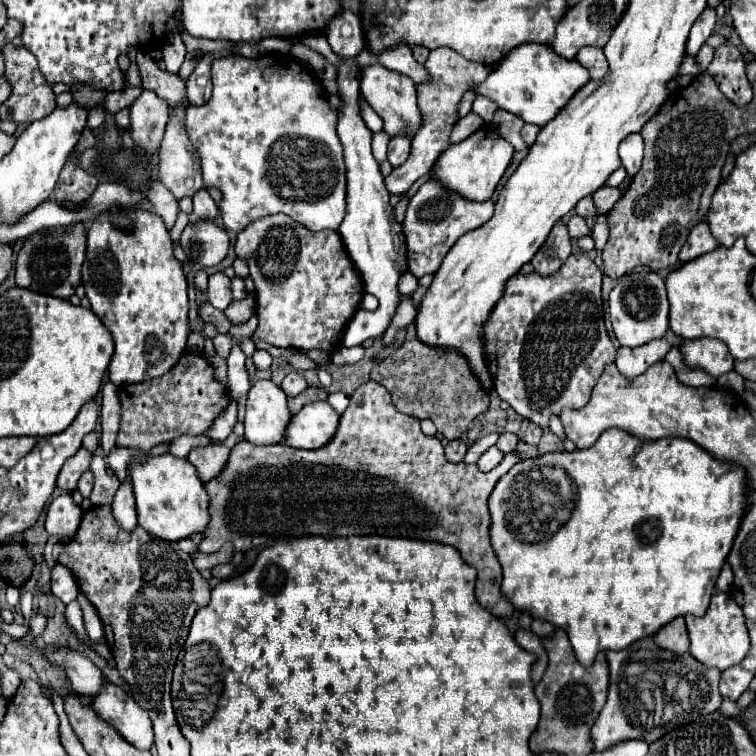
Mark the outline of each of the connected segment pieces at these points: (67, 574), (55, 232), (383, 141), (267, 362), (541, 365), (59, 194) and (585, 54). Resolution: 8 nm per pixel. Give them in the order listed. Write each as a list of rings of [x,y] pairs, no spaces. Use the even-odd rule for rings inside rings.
[[[56,563],[52,567],[52,593],[62,601],[62,603],[70,603],[76,599],[78,595],[78,583],[74,579],[74,573],[62,565],[62,563]]]
[[[82,223],[42,229],[40,233],[26,239],[16,255],[16,263],[14,263],[16,285],[32,289],[42,295],[68,299],[70,295],[74,295],[80,283],[84,253],[86,253],[86,229]]]
[[[384,131],[374,133],[374,139],[372,139],[372,153],[374,153],[374,159],[376,159],[378,163],[386,161],[386,147],[388,147],[388,141],[390,141],[390,137],[388,137]]]
[[[257,349],[254,355],[252,356],[253,362],[257,369],[259,370],[268,370],[270,369],[273,357],[265,350]]]
[[[574,251],[566,263],[548,277],[514,275],[506,281],[504,297],[494,305],[494,311],[484,323],[486,365],[494,381],[494,389],[520,417],[532,421],[540,429],[548,429],[550,417],[560,417],[564,409],[582,409],[600,373],[608,363],[614,363],[616,347],[612,345],[604,327],[602,309],[602,271],[582,251]]]
[[[70,157],[62,169],[62,175],[60,175],[56,187],[58,189],[54,189],[54,197],[60,205],[82,203],[94,193],[94,189],[98,187],[98,179],[94,175],[86,173],[80,167],[80,163],[76,163],[76,159]]]
[[[584,47],[576,55],[576,61],[580,61],[590,71],[590,77],[592,79],[602,79],[606,75],[608,65],[606,65],[606,57],[604,57],[604,51],[602,49]]]

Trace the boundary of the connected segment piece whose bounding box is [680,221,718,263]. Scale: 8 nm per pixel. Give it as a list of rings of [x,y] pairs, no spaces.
[[[700,221],[698,225],[692,227],[692,231],[688,235],[688,241],[680,251],[680,263],[688,263],[688,261],[692,261],[692,259],[696,259],[696,257],[700,257],[704,253],[714,251],[716,247],[718,247],[718,241],[710,233],[708,223]]]

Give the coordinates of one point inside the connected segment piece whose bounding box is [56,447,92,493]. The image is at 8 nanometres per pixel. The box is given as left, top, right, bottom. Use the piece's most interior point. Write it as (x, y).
(69, 474)

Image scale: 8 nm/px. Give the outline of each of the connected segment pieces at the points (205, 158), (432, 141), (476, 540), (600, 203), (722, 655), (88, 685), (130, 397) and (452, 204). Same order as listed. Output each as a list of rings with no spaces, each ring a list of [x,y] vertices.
[[[228,55],[222,59],[216,59],[212,63],[212,97],[206,105],[190,105],[186,107],[186,115],[184,115],[184,129],[192,141],[192,145],[196,147],[198,155],[200,155],[200,163],[202,163],[202,177],[204,177],[204,187],[216,187],[222,193],[222,203],[220,203],[220,215],[222,221],[226,225],[228,231],[232,233],[240,233],[244,231],[252,221],[262,219],[266,215],[274,215],[274,213],[284,213],[288,217],[292,217],[294,221],[306,225],[312,231],[322,231],[322,229],[338,229],[338,225],[342,223],[344,217],[344,209],[346,209],[346,167],[344,167],[344,157],[342,157],[342,145],[340,145],[340,137],[336,133],[336,123],[338,123],[338,111],[330,107],[322,83],[320,79],[316,79],[314,75],[310,75],[310,69],[302,63],[298,63],[294,57],[284,57],[284,61],[276,61],[276,63],[264,63],[262,59],[246,59],[240,55]]]
[[[440,47],[430,51],[428,61],[424,63],[426,71],[428,71],[428,81],[416,85],[416,93],[418,93],[418,107],[422,111],[424,123],[422,129],[416,133],[416,137],[412,137],[412,153],[408,157],[408,161],[400,167],[396,167],[388,177],[386,177],[386,189],[388,193],[394,195],[402,195],[410,189],[410,185],[426,175],[432,165],[436,163],[436,157],[450,145],[450,133],[454,129],[454,125],[458,123],[458,105],[462,95],[476,83],[482,83],[492,68],[481,63],[468,61],[464,57],[460,57],[456,51],[448,49],[448,47]]]
[[[366,381],[350,395],[350,405],[340,417],[336,435],[320,449],[292,449],[288,445],[254,445],[246,439],[236,443],[218,477],[204,483],[210,497],[210,521],[202,531],[202,553],[216,553],[222,545],[232,543],[234,551],[266,547],[296,535],[388,535],[440,541],[460,551],[462,559],[478,571],[476,601],[498,619],[508,619],[514,607],[500,593],[502,569],[492,551],[488,527],[488,497],[496,481],[520,459],[520,453],[506,453],[502,463],[492,471],[482,473],[476,465],[450,463],[444,455],[444,445],[436,437],[428,437],[420,429],[416,417],[408,417],[390,401],[390,393],[376,381]]]
[[[604,185],[604,187],[600,187],[600,189],[596,189],[596,193],[592,195],[594,197],[594,207],[596,207],[596,211],[602,215],[602,213],[608,213],[612,207],[614,207],[614,203],[620,199],[620,189],[618,187],[610,187],[610,185]]]
[[[716,591],[712,595],[708,611],[702,617],[688,615],[686,627],[690,633],[690,653],[704,667],[716,667],[716,669],[724,671],[732,665],[738,665],[750,649],[750,633],[748,633],[746,621],[744,621],[744,613],[736,605],[736,601],[732,601],[732,597],[728,593]]]
[[[58,647],[56,653],[48,655],[48,659],[66,669],[70,687],[84,697],[96,697],[96,693],[100,693],[100,689],[108,683],[108,679],[102,675],[102,671],[90,659],[74,653],[66,647]]]
[[[184,351],[180,361],[162,377],[120,385],[120,429],[116,445],[150,453],[160,443],[172,443],[180,435],[206,435],[214,419],[228,407],[228,389],[218,381],[216,369],[202,353]]]
[[[426,181],[416,195],[410,199],[406,217],[402,221],[404,237],[406,237],[406,249],[408,249],[408,269],[416,277],[422,277],[426,273],[436,273],[442,259],[450,251],[450,247],[468,233],[470,229],[482,227],[494,213],[494,203],[484,201],[484,203],[470,203],[464,201],[462,197],[446,191],[442,185],[436,181]]]

